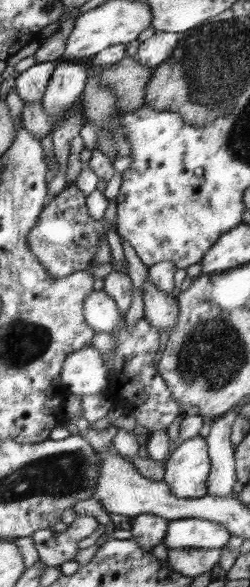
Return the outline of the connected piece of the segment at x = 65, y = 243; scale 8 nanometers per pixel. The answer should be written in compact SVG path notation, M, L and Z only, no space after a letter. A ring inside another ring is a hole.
M66 186L56 197L44 202L38 223L26 237L30 252L40 260L54 280L62 280L74 272L89 269L96 255L98 241L107 234L106 223L90 216L85 200L85 194L78 187Z

